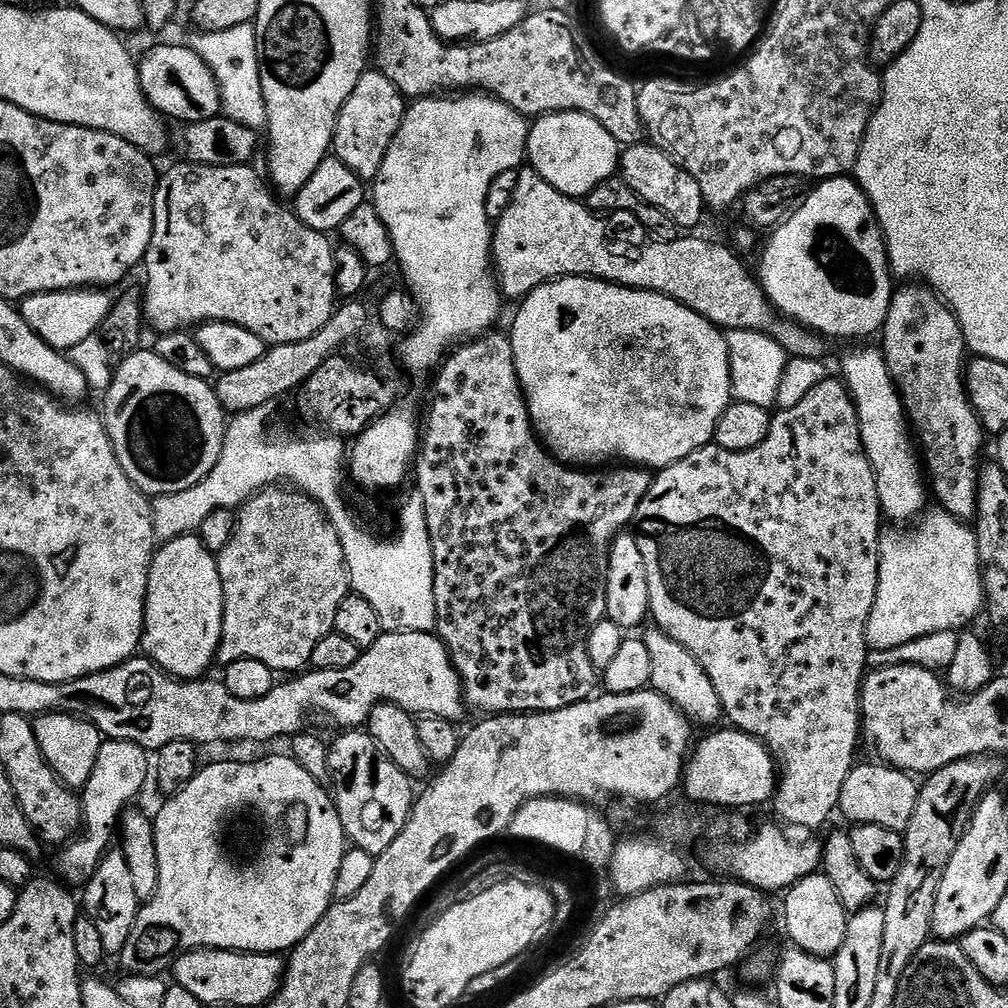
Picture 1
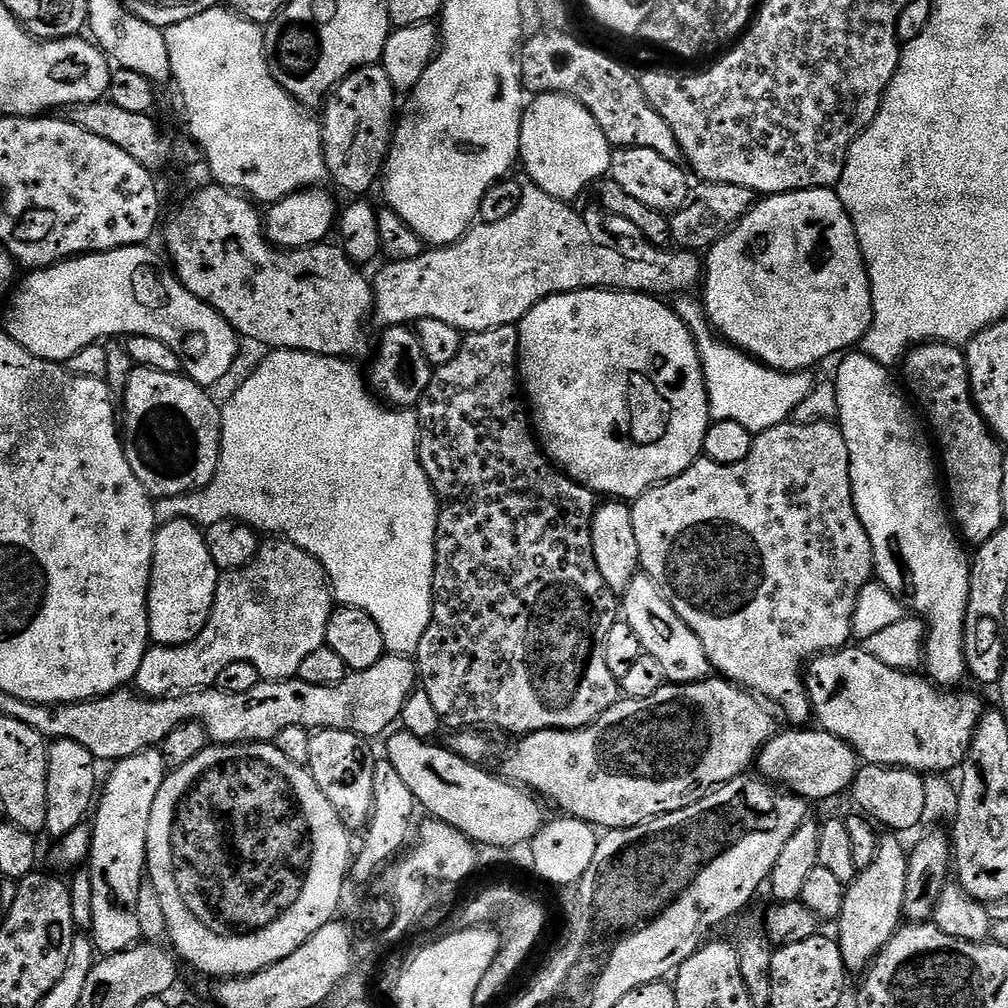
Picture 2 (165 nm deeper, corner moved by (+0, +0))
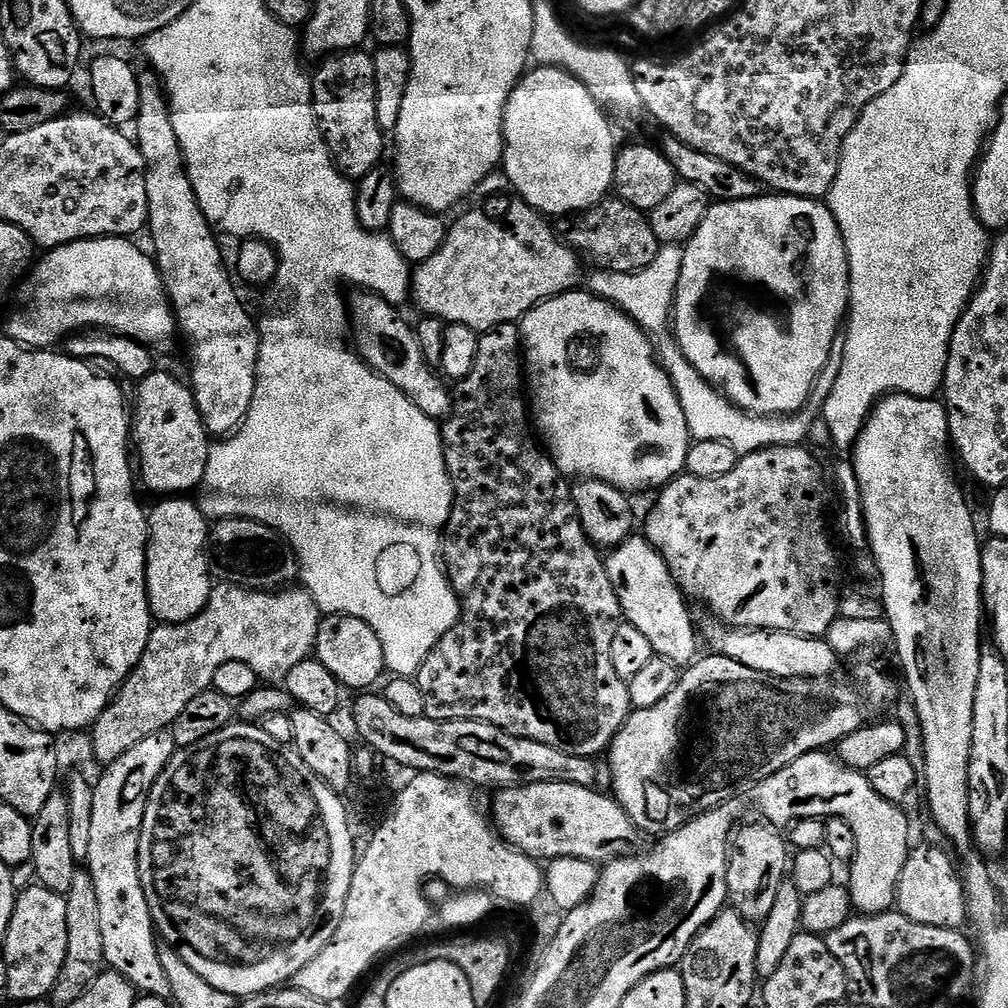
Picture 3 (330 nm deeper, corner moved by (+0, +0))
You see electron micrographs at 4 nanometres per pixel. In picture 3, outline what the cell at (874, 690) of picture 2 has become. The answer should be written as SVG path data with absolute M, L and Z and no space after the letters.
M712 622L708 629L703 629L703 639L713 653L725 656L742 666L750 666L750 670L758 670L762 674L770 674L787 680L823 680L831 677L838 663L836 651L830 647L827 639L815 636L799 636L793 632L766 632L763 630L749 630L746 628L730 628L727 624Z

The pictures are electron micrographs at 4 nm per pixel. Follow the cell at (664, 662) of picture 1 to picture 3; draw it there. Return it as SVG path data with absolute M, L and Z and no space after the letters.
M629 538L607 553L606 563L623 619L642 630L655 655L670 658L670 662L681 666L693 663L701 651L702 640L688 613L689 601L676 585L659 550L643 538Z

